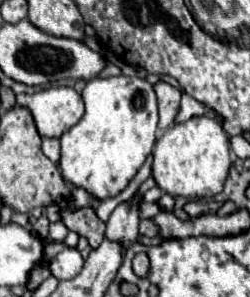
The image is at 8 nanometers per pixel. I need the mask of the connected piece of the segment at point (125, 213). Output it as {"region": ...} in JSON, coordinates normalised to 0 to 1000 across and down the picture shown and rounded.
{"region":[[[532,663],[532,677],[516,684],[484,684],[436,731],[428,744],[428,778],[420,778],[420,798],[436,811],[460,811],[476,818],[484,832],[516,832],[532,818],[548,818],[548,764],[556,764],[556,710],[540,697],[548,684],[548,663]]]}

